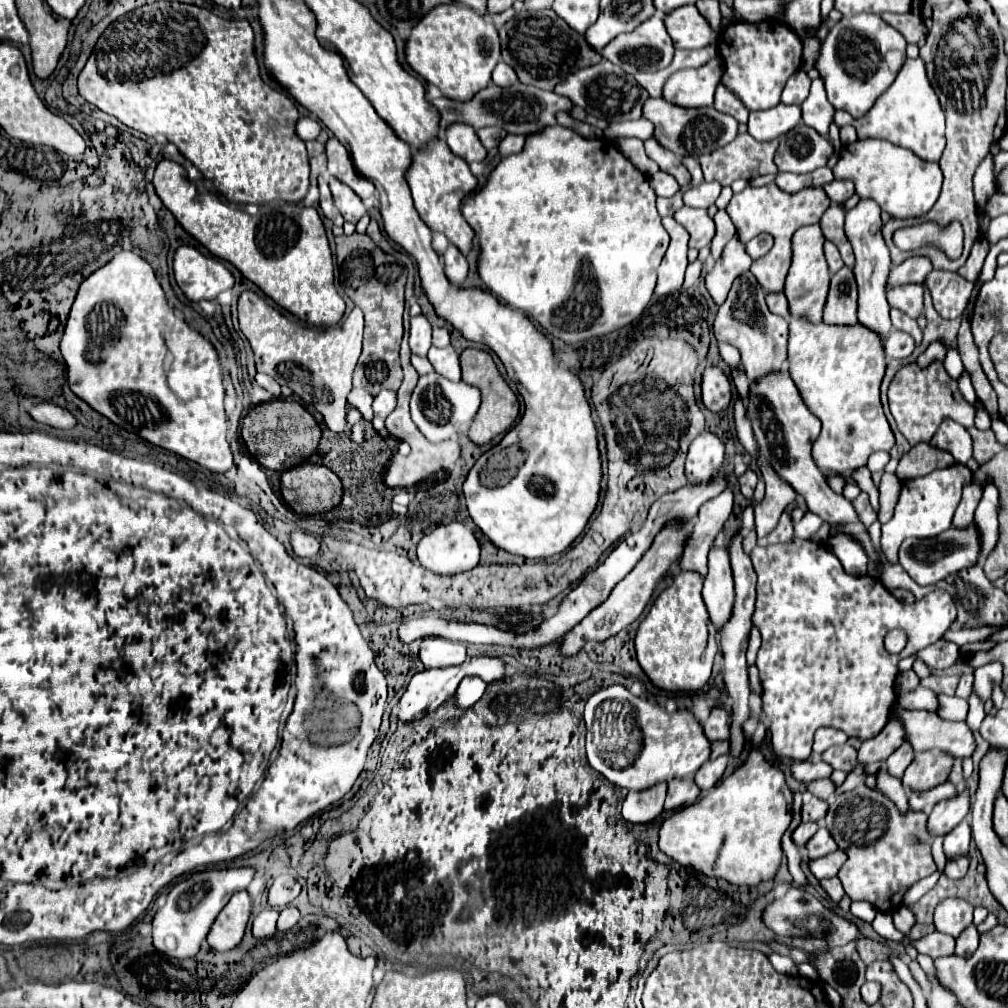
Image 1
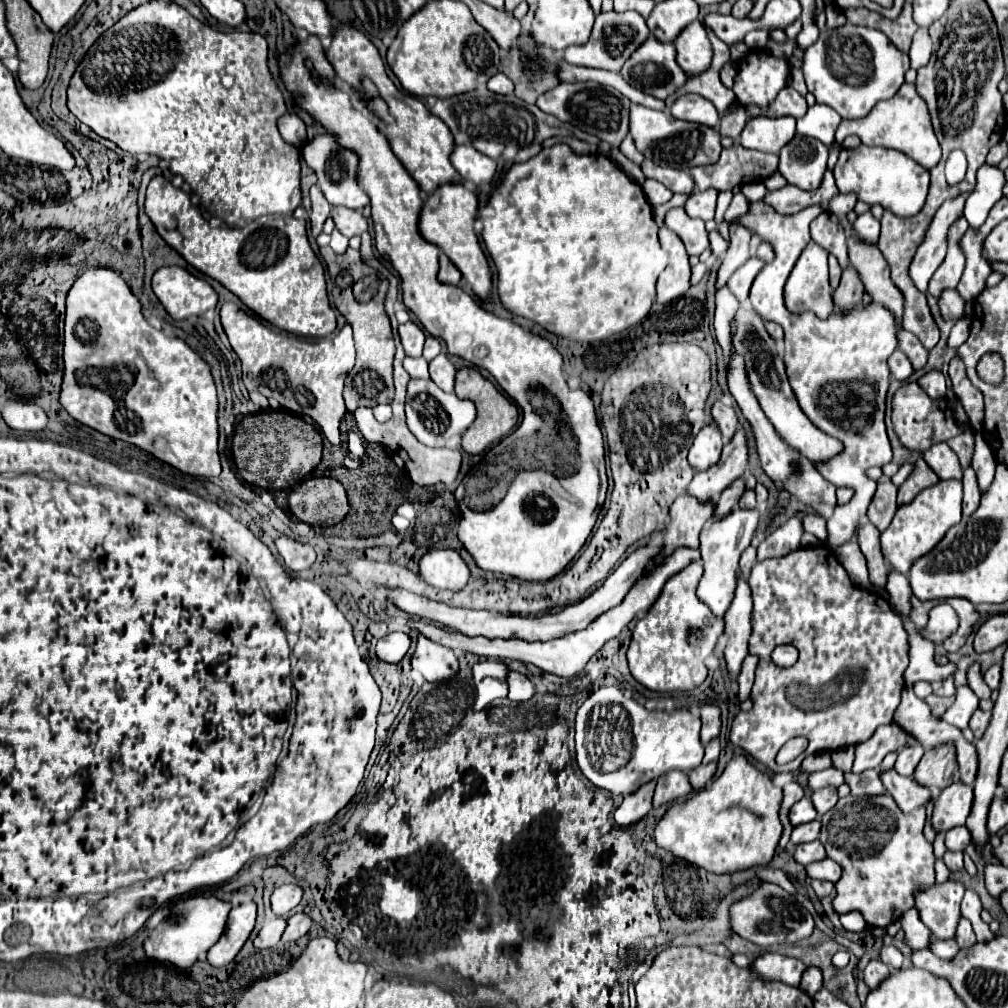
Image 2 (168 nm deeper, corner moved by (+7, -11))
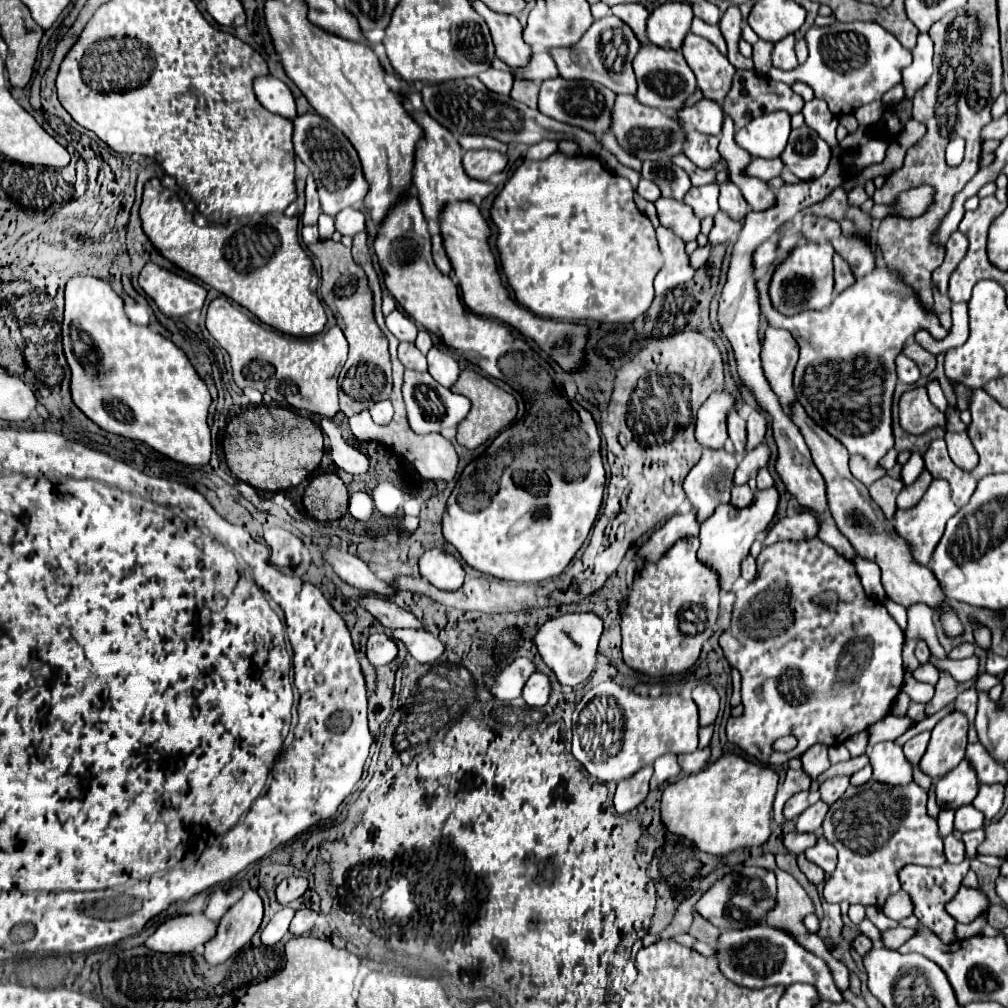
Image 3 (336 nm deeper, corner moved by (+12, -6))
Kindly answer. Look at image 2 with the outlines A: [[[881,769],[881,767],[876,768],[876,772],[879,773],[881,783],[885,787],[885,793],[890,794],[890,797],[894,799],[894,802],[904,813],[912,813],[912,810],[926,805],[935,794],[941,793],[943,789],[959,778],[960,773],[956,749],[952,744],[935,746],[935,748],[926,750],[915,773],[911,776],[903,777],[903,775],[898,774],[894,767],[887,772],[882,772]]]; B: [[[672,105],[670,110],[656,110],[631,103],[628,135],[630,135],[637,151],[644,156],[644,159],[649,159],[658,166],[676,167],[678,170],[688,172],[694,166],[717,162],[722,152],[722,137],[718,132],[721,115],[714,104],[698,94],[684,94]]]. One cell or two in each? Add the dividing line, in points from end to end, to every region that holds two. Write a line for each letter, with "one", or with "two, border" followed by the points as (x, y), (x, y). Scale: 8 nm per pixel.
A: two, border (912, 775), (922, 785), (933, 795)
B: two, border (670, 110), (669, 112), (678, 119), (712, 126), (717, 130)

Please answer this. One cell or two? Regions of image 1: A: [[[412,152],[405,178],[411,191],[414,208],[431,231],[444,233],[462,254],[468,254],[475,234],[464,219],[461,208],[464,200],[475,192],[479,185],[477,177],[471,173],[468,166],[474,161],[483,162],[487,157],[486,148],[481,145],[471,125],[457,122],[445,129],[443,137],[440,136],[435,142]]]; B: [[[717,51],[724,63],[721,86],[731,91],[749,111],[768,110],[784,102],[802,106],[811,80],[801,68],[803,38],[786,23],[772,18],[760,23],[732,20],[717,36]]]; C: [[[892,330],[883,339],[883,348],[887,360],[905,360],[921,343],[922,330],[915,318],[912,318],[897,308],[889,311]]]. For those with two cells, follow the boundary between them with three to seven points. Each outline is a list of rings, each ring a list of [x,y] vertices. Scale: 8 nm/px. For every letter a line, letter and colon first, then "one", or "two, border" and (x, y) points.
A: two, border (443, 136), (447, 146), (468, 164)
B: two, border (801, 68), (784, 83), (780, 95), (781, 101)
C: two, border (893, 328), (907, 333), (916, 344)

